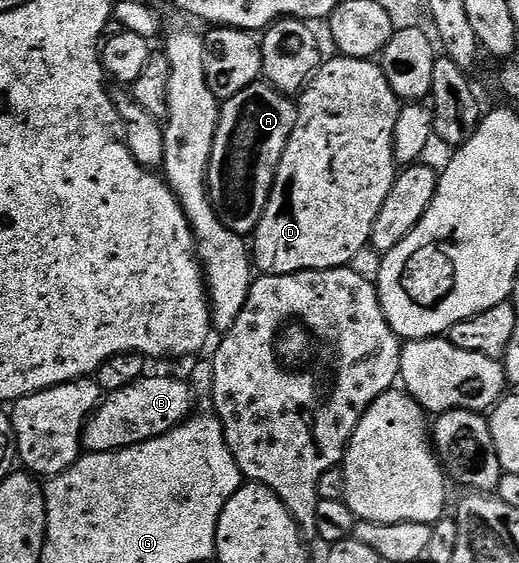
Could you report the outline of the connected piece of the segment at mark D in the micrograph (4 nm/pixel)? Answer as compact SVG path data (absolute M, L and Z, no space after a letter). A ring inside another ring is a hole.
M341 56L323 61L296 105L298 123L284 148L264 216L252 235L252 262L262 274L349 267L356 252L367 249L376 216L380 216L396 177L394 133L400 99L392 92L392 84L388 84L388 76L384 76L377 61Z

